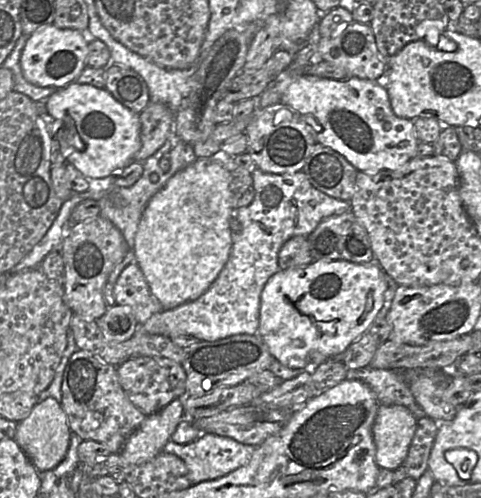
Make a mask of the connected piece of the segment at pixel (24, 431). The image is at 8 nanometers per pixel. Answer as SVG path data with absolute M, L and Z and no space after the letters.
M48 397L39 401L30 415L18 423L14 439L38 471L47 471L64 460L70 444L70 433L67 415L61 404L53 397Z

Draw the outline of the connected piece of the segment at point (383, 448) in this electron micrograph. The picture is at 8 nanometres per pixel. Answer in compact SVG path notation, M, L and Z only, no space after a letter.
M402 405L379 406L372 427L379 468L396 470L408 456L418 420Z

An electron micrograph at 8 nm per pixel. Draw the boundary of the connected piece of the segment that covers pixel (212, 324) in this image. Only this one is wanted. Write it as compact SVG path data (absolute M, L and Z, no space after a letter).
M258 167L252 173L255 196L252 203L237 209L237 218L242 226L241 233L232 232L232 248L227 263L211 287L198 299L186 302L171 310L154 314L138 329L150 334L174 338L181 334L192 335L200 341L217 341L238 334L258 333L262 290L276 272L280 270L278 253L283 244L294 236L309 236L319 223L333 215L351 210L348 201L328 196L316 189L304 171L290 174L266 173Z

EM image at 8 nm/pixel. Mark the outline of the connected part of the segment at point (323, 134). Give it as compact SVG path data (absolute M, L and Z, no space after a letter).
M300 75L281 94L280 103L291 106L304 116L316 131L317 143L341 154L358 171L397 170L417 155L419 140L414 121L394 114L387 89L377 81Z

